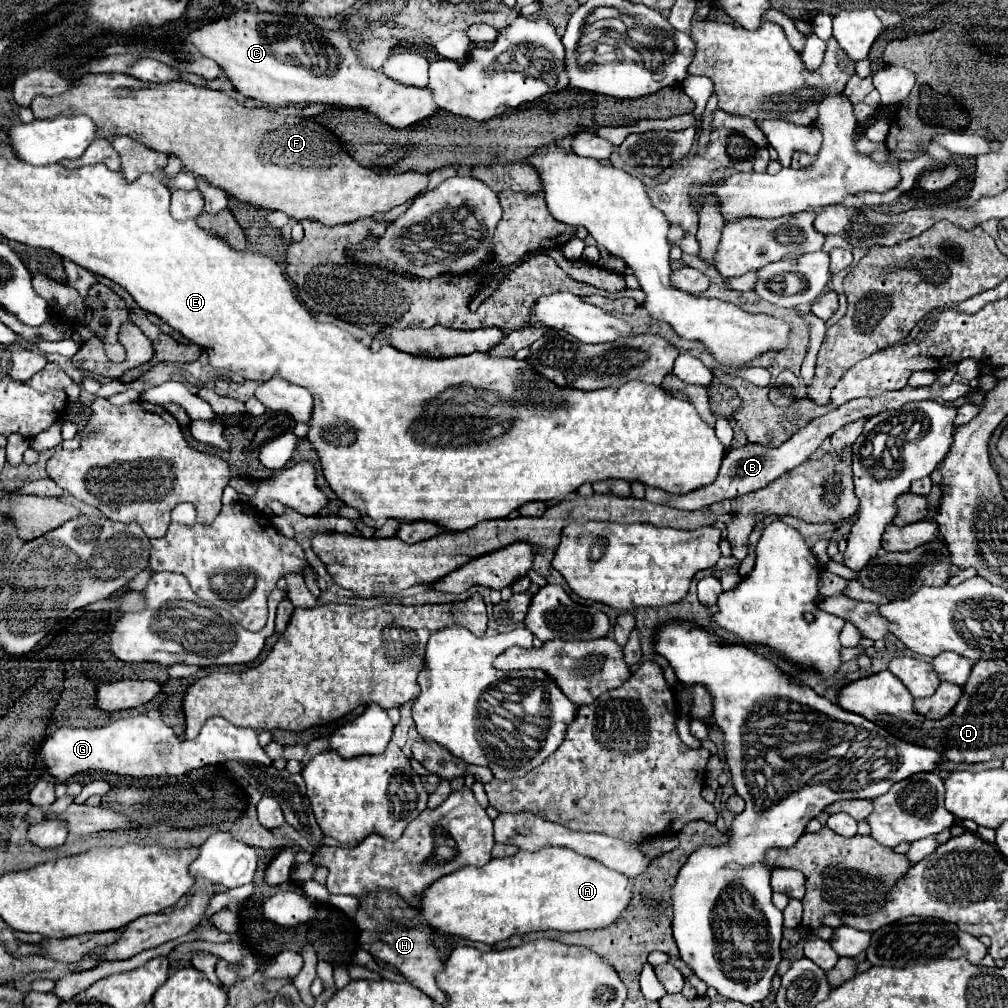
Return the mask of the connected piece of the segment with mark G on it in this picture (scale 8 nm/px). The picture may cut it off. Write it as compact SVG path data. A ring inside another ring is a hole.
M131 716L131 718L119 718L115 722L109 722L101 728L57 728L41 746L39 750L41 760L47 766L47 772L57 778L57 782L67 782L73 774L85 772L85 770L107 770L113 774L123 776L179 776L185 772L191 772L195 768L203 768L207 764L223 764L229 760L237 762L259 762L259 764L271 764L271 758L265 754L265 750L259 744L259 732L253 728L237 728L231 726L223 718L211 718L201 728L199 736L193 740L183 740L175 734L171 726L167 726L163 720L153 720L149 716Z

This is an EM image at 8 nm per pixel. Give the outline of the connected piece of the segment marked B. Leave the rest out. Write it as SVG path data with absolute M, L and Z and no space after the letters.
M935 380L931 386L921 386L921 388L913 388L913 386L905 386L897 392L883 392L881 396L875 396L875 398L855 398L855 400L849 400L847 404L831 410L829 414L825 416L819 416L815 420L811 420L805 428L801 428L799 432L795 432L787 442L783 442L781 446L761 446L761 444L745 444L741 448L735 448L731 452L727 452L725 460L723 460L723 466L719 470L719 476L713 484L709 486L703 486L703 488L697 488L693 492L687 492L687 494L669 494L661 488L647 488L645 490L645 500L651 502L651 504L669 504L671 508L677 508L677 510L699 510L699 508L707 508L711 506L713 502L719 502L719 500L727 500L727 498L737 498L741 494L747 494L747 492L753 492L753 490L759 490L759 488L765 488L771 480L779 478L783 472L787 472L789 468L795 468L799 464L803 464L821 444L825 438L829 438L835 430L843 428L845 424L849 422L855 422L859 418L865 418L865 416L875 416L879 412L885 412L885 410L893 410L893 408L901 408L905 406L907 402L915 402L915 400L925 400L925 398L943 398L943 400L955 400L955 398L961 398L961 396L971 396L979 390L973 390L969 384L965 382L951 382L951 384L941 384L939 380Z

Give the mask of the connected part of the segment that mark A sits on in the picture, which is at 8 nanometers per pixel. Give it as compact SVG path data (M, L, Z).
M547 844L535 852L519 850L515 856L491 860L483 868L467 866L461 868L459 872L443 876L443 880L437 880L427 888L419 910L423 922L427 920L431 928L439 930L445 936L449 934L465 936L469 940L495 944L515 934L527 934L535 930L575 932L575 930L599 930L611 926L631 902L631 892L633 892L633 878L623 876L623 872L615 872L579 852L575 854L571 848Z

